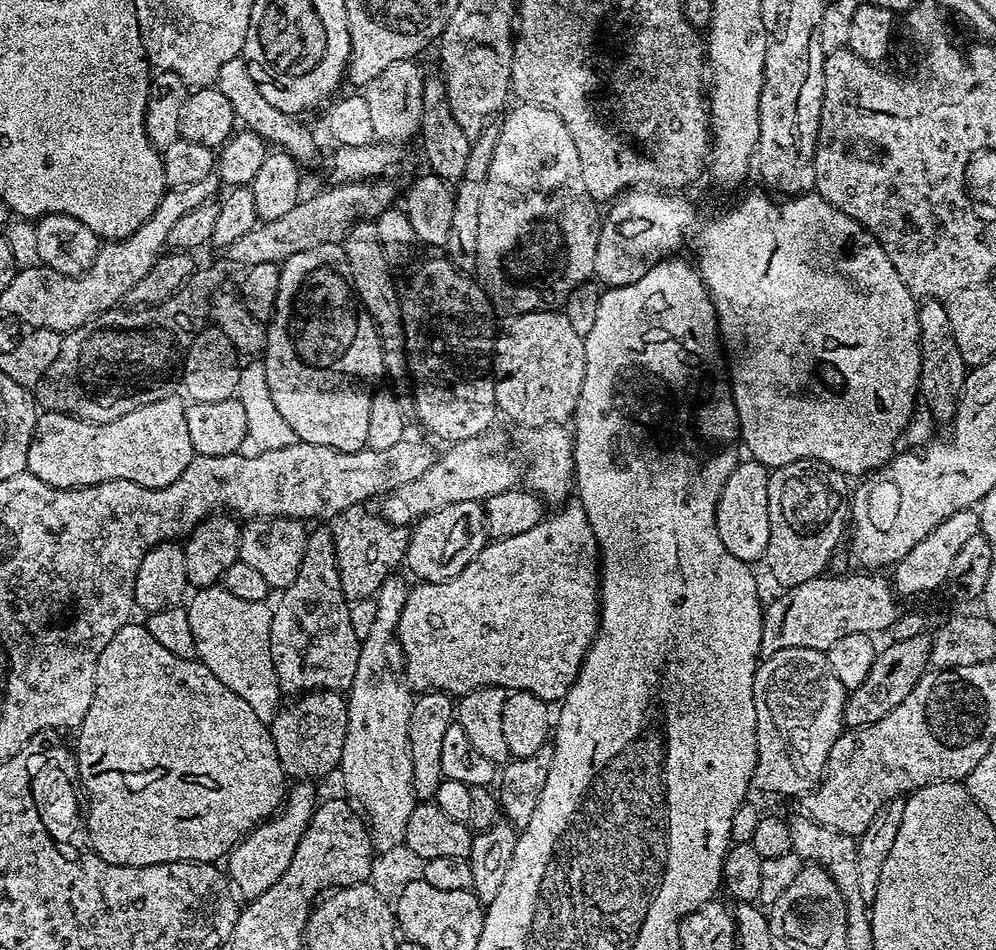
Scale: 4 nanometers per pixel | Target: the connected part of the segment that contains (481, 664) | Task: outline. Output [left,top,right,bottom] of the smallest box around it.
[396,502,600,702]

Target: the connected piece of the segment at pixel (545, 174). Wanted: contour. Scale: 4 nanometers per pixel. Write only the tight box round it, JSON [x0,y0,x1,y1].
[477,106,602,318]

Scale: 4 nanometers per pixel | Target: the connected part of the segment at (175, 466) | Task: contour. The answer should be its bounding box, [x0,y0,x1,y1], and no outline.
[26,394,194,488]

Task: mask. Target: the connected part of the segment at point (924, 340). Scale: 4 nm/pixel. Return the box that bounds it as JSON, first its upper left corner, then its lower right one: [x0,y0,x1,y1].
[916,302,970,422]

